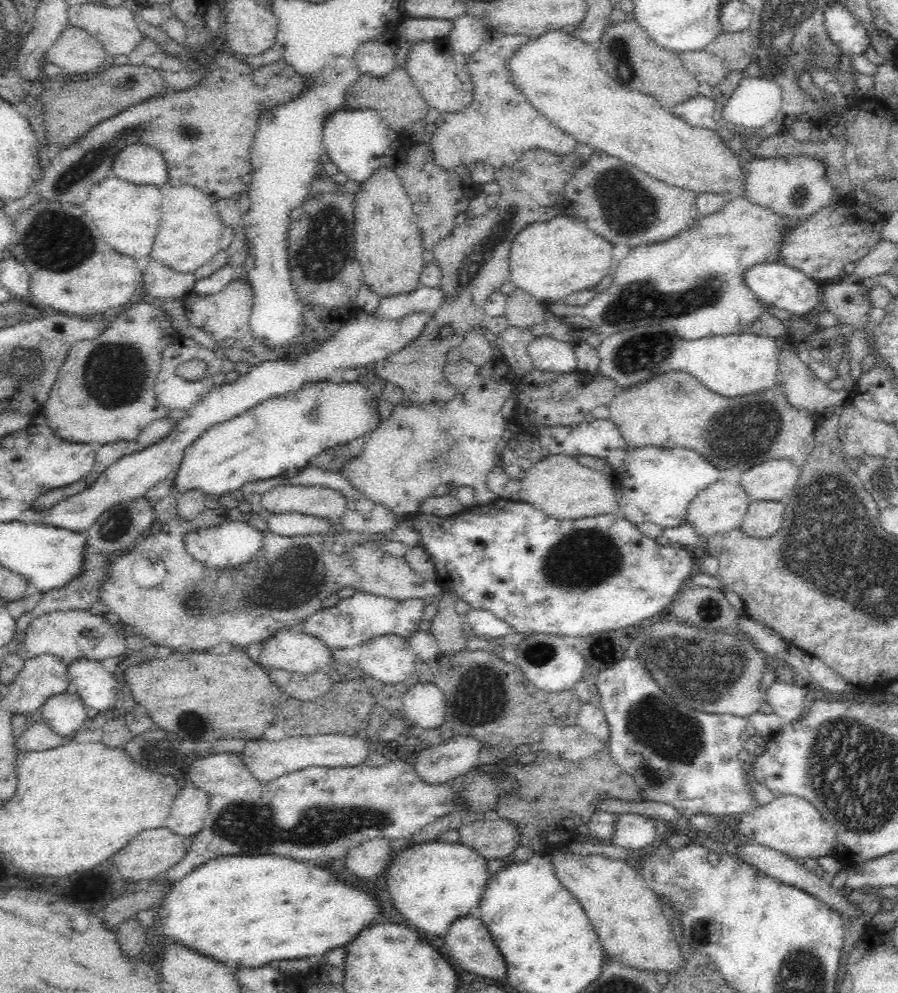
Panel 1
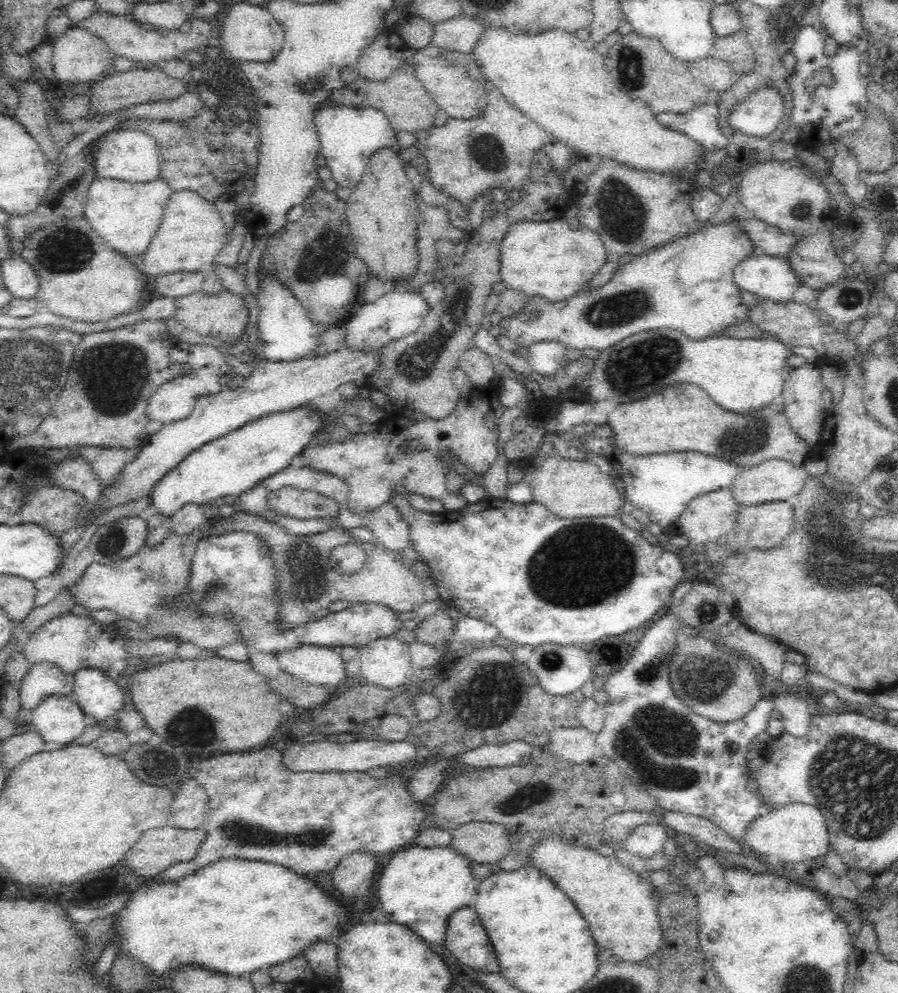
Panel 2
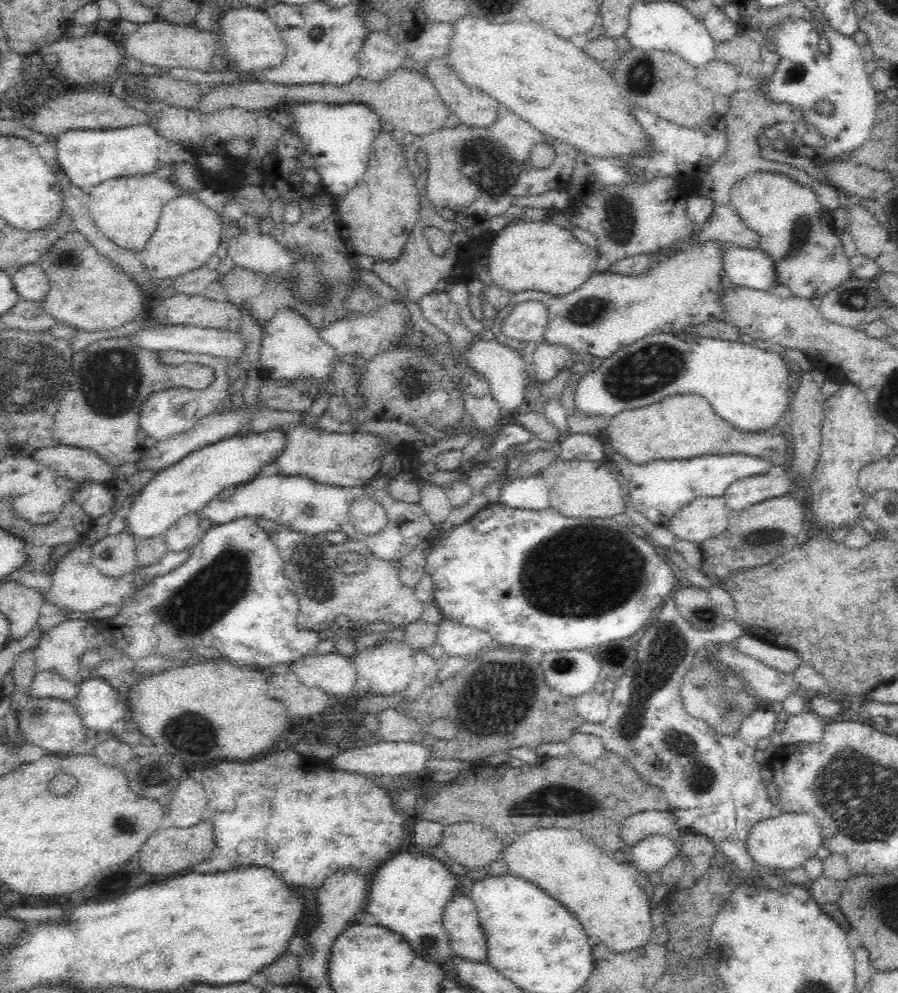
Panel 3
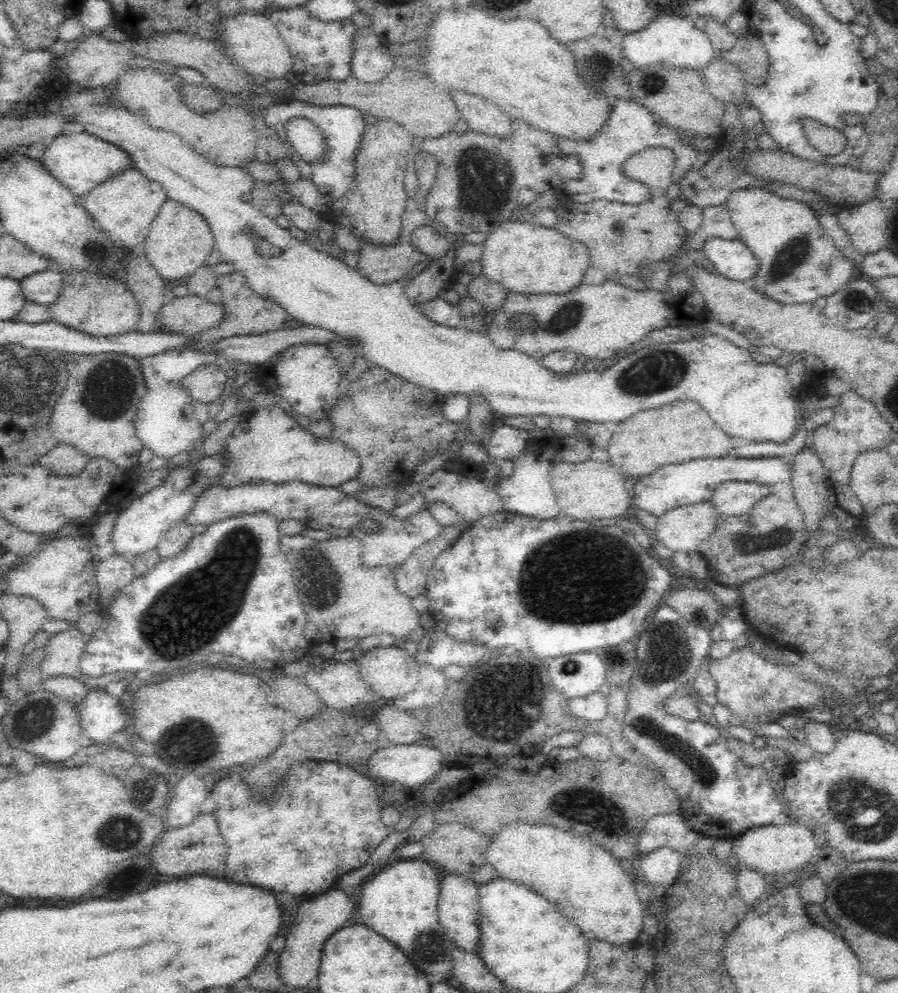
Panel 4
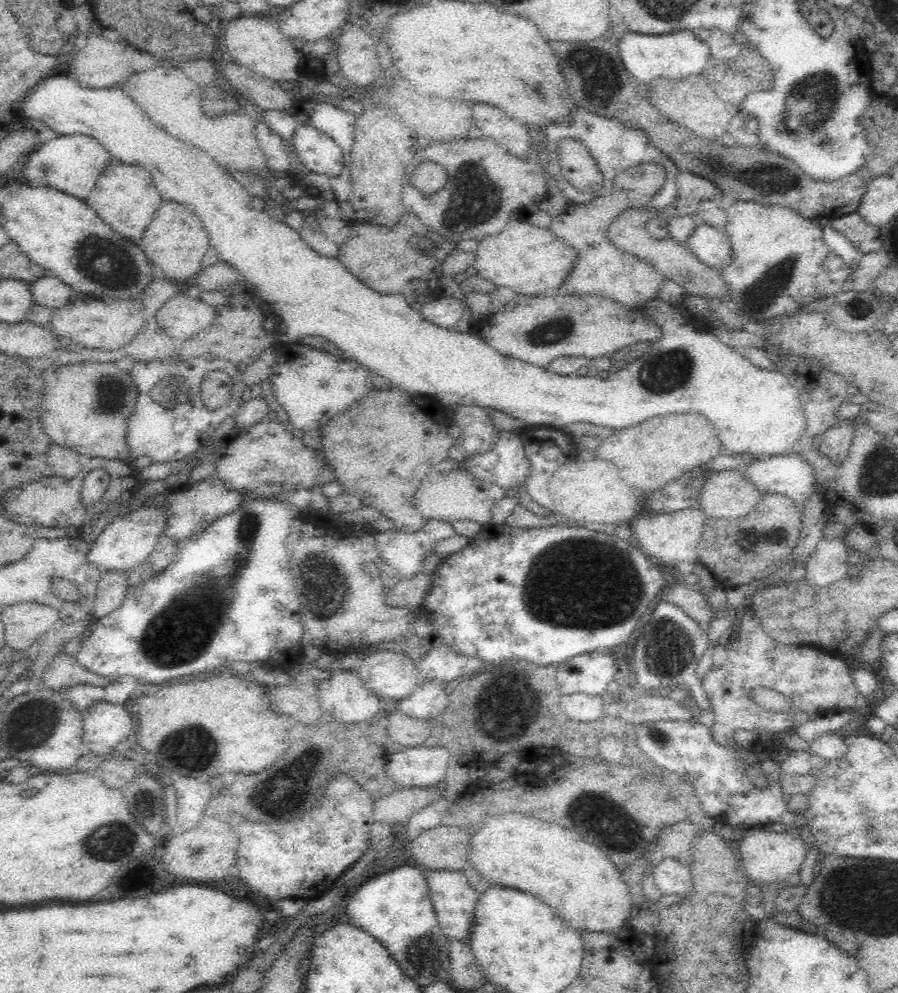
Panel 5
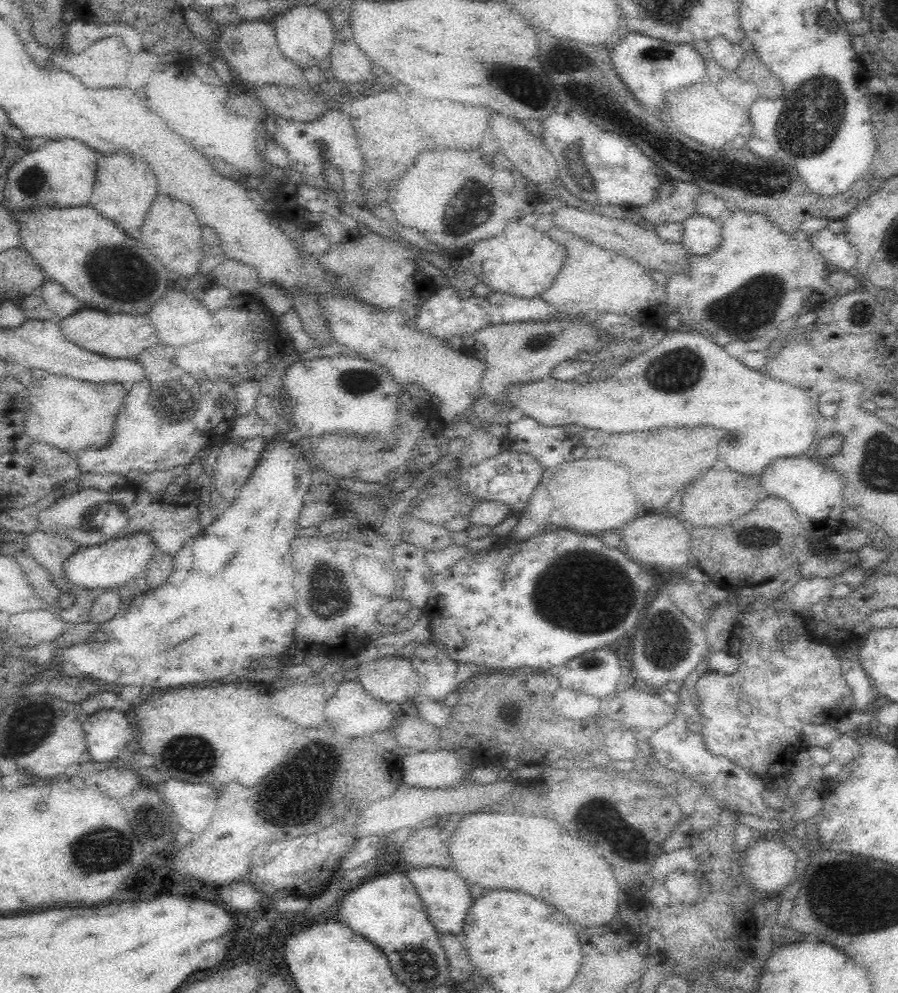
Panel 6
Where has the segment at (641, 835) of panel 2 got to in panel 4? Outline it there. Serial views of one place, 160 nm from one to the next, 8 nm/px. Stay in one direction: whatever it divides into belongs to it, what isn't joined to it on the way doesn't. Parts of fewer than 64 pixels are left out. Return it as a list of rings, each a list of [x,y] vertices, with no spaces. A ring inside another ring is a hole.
[[[660,848],[636,859],[640,881],[655,891],[662,891],[677,881],[685,856],[670,848]]]

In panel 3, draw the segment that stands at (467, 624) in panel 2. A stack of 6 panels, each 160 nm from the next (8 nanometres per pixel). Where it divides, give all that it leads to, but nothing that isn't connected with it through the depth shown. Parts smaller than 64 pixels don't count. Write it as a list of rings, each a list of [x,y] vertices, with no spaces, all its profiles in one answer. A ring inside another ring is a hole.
[[[444,621],[438,625],[434,644],[451,657],[473,658],[478,652],[493,647],[493,638],[482,630]]]

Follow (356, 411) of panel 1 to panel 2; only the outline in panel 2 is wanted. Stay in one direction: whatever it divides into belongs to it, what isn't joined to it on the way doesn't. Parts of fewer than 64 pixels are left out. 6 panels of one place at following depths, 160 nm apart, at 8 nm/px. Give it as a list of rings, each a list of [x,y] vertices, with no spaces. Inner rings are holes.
[[[304,406],[289,410],[286,412],[275,412],[262,415],[259,419],[247,422],[244,426],[233,430],[230,434],[210,440],[193,450],[188,456],[185,456],[164,478],[156,482],[148,494],[150,499],[150,507],[155,514],[172,518],[180,508],[187,504],[199,504],[210,506],[220,502],[221,498],[228,495],[234,495],[236,498],[239,494],[254,488],[261,480],[280,472],[286,468],[292,459],[302,452],[302,448],[306,444],[311,444],[314,434],[324,426],[320,413],[311,410],[311,406]]]

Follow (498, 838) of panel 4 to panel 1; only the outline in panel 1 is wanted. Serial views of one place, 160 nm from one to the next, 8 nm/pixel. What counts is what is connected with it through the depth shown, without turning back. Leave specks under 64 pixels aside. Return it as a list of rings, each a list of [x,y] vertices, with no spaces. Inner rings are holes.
[[[555,850],[549,858],[556,878],[564,882],[582,905],[600,936],[602,948],[614,960],[640,970],[664,970],[668,973],[682,970],[684,956],[658,904],[659,897],[647,887],[630,859],[611,860],[600,854],[581,856],[569,850]]]

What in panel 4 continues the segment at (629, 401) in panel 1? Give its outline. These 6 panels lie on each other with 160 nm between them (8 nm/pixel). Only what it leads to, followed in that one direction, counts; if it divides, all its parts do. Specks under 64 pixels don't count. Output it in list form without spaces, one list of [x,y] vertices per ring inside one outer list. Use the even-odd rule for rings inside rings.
[[[692,400],[636,413],[612,428],[613,435],[605,450],[614,468],[634,478],[648,476],[660,466],[686,462],[690,458],[720,458],[732,454],[730,438],[708,418],[706,410]]]

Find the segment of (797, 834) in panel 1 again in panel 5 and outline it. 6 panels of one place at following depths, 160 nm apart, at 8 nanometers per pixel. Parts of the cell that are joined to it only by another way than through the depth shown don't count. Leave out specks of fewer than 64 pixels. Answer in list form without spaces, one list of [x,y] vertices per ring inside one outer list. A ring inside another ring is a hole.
[[[748,831],[740,844],[740,860],[751,883],[772,884],[787,880],[792,873],[798,873],[805,859],[807,847],[802,839],[792,838],[789,833],[769,831]]]

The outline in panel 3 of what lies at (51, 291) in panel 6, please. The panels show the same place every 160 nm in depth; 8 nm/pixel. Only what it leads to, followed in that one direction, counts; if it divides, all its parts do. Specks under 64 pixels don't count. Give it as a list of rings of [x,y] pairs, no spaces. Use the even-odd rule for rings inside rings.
[[[30,264],[10,274],[16,293],[21,300],[44,301],[50,292],[50,279],[39,264]]]

